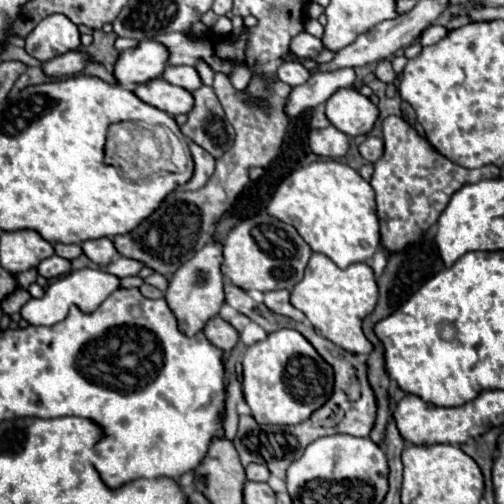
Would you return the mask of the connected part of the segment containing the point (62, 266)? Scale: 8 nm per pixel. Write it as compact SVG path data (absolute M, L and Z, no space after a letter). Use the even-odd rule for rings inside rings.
M54 254L54 256L46 258L46 260L42 260L36 270L38 270L38 274L44 276L46 280L52 280L52 278L58 278L58 276L68 274L68 272L70 272L70 262Z

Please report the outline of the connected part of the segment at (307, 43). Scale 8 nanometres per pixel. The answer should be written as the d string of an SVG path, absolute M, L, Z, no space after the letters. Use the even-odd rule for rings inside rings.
M308 32L296 34L296 36L292 38L292 42L290 42L290 52L296 54L296 56L300 56L300 58L312 58L312 56L316 56L316 54L322 52L322 50L324 50L324 48L322 48L320 40L314 38L314 36L308 34Z

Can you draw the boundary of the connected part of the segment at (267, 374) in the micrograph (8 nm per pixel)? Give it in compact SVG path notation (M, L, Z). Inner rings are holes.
M276 330L266 340L246 348L242 358L244 368L244 400L258 424L298 424L318 410L334 388L332 366L326 364L308 340L296 330Z

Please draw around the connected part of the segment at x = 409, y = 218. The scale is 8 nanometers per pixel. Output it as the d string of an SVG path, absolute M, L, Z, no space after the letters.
M388 116L382 120L384 154L374 164L372 188L376 192L378 220L380 220L380 244L390 252L404 252L406 246L418 242L438 220L446 208L450 196L466 182L480 182L482 178L498 178L500 168L494 164L476 170L466 170L442 154L438 154L426 138L422 138L402 116Z

